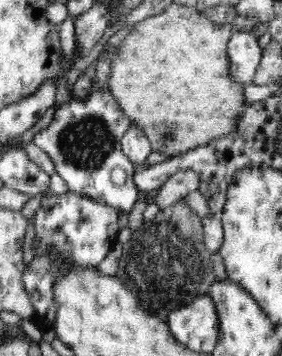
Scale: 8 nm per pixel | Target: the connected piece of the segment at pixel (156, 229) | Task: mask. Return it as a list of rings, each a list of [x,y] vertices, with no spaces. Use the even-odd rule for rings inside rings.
[[[184,198],[174,203],[172,206],[166,207],[163,210],[160,210],[158,214],[155,215],[154,219],[150,221],[144,221],[139,224],[139,227],[136,230],[132,231],[132,235],[130,240],[123,245],[122,247],[122,258],[119,259],[118,263],[118,273],[117,276],[124,283],[124,286],[127,289],[130,289],[131,293],[137,297],[137,302],[142,309],[149,313],[151,316],[157,316],[161,319],[165,319],[165,317],[170,314],[172,310],[179,310],[180,307],[191,303],[193,299],[198,299],[200,296],[206,296],[210,286],[215,282],[215,274],[213,273],[213,265],[211,262],[211,254],[207,249],[207,246],[204,244],[203,239],[203,228],[201,225],[201,218],[187,205],[187,202]]]

